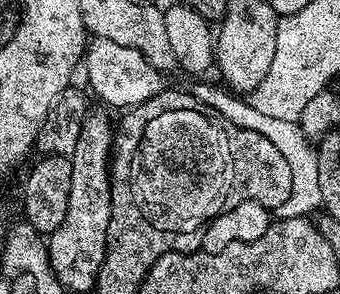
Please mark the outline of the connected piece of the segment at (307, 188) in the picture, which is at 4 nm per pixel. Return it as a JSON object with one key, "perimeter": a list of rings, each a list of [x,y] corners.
{"perimeter":[[[198,79],[191,86],[187,86],[187,92],[194,96],[196,100],[206,106],[211,112],[216,112],[227,122],[233,123],[236,127],[243,127],[246,130],[256,131],[265,135],[266,139],[273,143],[274,147],[281,152],[286,163],[289,164],[291,187],[290,198],[282,203],[281,207],[274,211],[279,220],[286,218],[307,216],[312,211],[317,212],[323,206],[322,189],[318,180],[318,161],[315,146],[302,131],[299,122],[292,120],[271,118],[257,111],[245,98],[238,96],[235,92],[228,90],[221,84],[214,85]]]}

